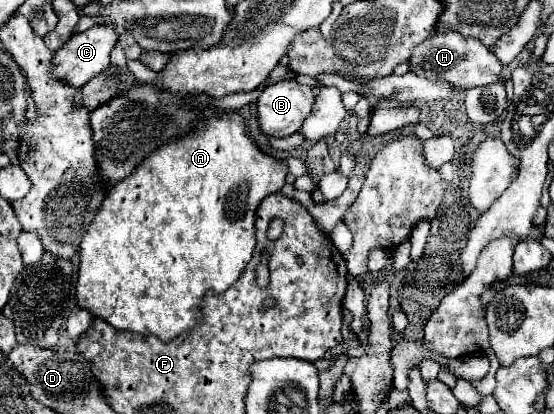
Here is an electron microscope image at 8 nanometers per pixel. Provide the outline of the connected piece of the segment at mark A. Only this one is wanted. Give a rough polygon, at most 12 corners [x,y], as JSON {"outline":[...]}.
{"outline":[[209,116],[105,198],[77,306],[171,342],[285,184]]}

